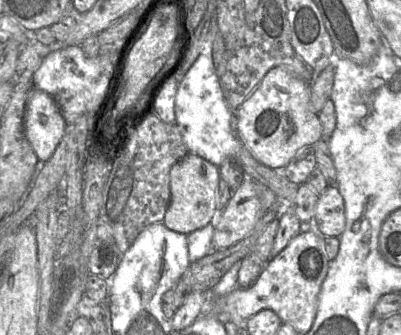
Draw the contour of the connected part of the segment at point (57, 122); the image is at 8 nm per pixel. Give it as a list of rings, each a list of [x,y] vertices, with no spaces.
[[[33,87],[24,115],[24,132],[40,163],[54,154],[66,133],[66,123],[54,99]]]

